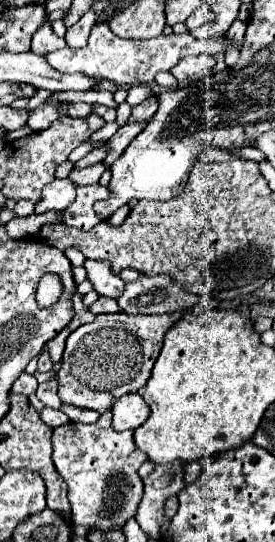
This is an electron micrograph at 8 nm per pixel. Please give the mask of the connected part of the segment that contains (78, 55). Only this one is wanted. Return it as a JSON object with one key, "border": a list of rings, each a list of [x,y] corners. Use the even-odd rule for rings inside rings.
{"border":[[[95,24],[85,48],[75,50],[75,48],[65,46],[57,52],[47,54],[45,58],[57,72],[63,72],[63,74],[83,72],[83,74],[93,74],[99,78],[113,80],[115,84],[121,84],[121,86],[135,86],[135,84],[151,84],[159,70],[171,70],[177,64],[177,60],[185,56],[193,56],[201,52],[215,56],[219,52],[225,52],[225,48],[227,48],[225,36],[217,38],[215,42],[201,42],[201,40],[195,40],[191,34],[171,34],[171,36],[161,34],[151,40],[123,40],[115,36],[107,24]]]}

